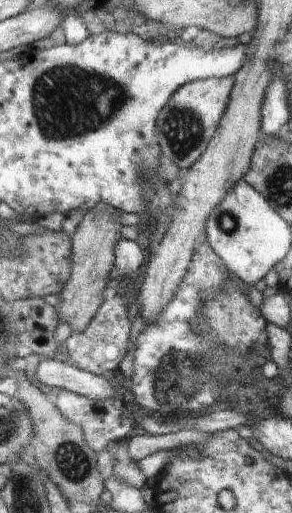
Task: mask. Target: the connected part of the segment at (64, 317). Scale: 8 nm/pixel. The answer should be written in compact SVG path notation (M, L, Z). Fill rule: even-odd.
M99 204L85 212L85 217L72 238L71 263L72 272L69 281L60 292L61 302L55 306L60 316L60 322L69 322L72 332L82 331L91 321L105 298L110 273L114 268L115 244L122 238L120 230L122 224L110 212L104 211Z

